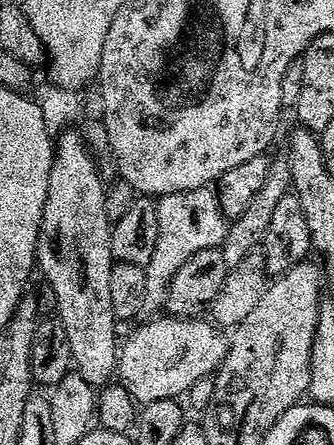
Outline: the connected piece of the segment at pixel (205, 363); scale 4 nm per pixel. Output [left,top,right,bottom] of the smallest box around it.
[120,317,227,405]

